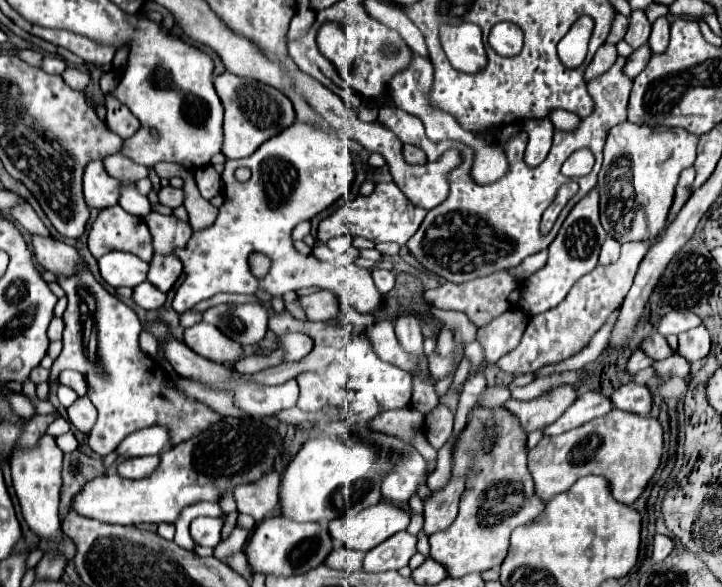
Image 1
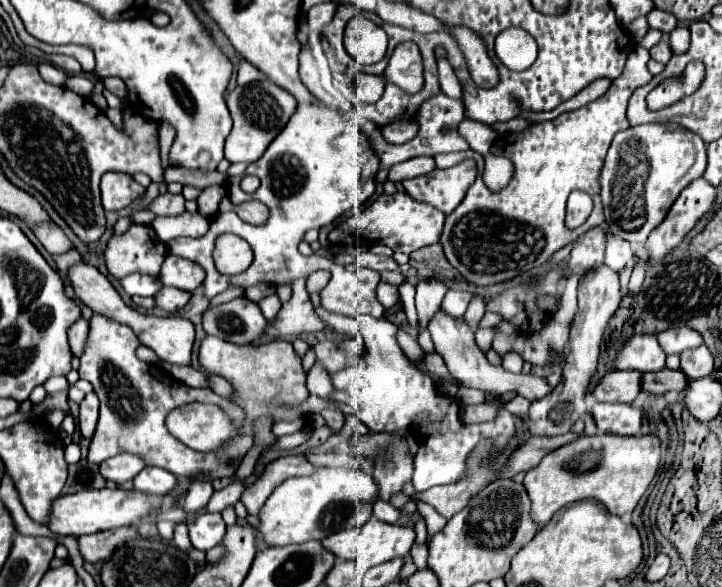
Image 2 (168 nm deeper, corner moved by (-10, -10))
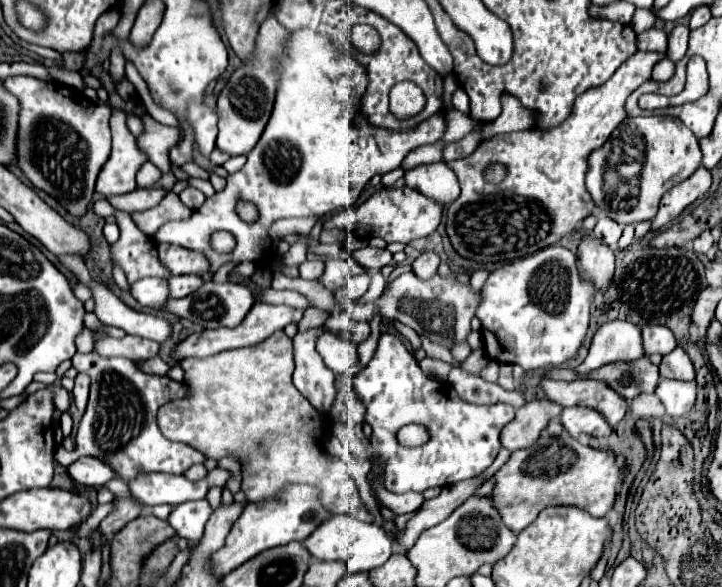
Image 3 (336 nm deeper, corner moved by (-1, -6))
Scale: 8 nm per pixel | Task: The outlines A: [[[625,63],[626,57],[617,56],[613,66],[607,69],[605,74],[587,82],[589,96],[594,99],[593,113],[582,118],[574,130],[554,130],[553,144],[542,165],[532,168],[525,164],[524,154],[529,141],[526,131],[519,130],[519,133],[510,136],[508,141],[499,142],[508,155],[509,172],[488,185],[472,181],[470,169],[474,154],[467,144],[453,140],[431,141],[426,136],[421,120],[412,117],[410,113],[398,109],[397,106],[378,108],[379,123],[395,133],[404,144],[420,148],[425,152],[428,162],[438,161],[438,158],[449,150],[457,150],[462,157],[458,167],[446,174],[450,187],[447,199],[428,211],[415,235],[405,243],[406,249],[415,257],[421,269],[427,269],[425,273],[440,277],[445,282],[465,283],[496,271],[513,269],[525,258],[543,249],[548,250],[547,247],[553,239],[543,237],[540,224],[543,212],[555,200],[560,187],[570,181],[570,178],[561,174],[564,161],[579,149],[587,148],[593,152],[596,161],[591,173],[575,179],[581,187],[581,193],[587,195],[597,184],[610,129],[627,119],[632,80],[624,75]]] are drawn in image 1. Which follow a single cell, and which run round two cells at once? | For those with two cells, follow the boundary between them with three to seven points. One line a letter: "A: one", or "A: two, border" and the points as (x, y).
A: one

